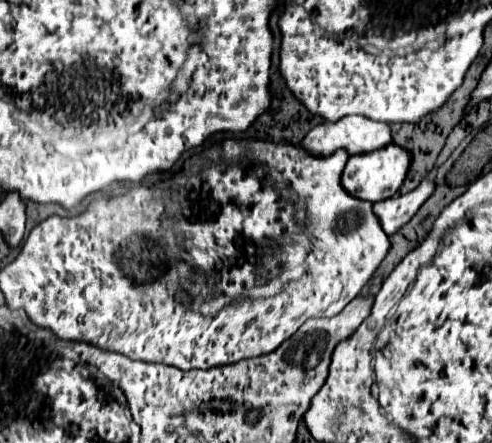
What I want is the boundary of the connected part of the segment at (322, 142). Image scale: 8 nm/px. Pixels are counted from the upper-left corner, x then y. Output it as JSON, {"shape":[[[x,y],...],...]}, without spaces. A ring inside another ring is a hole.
{"shape":[[[349,115],[349,117],[343,117],[343,119],[335,121],[335,123],[327,123],[327,121],[319,123],[301,141],[303,149],[309,155],[313,155],[313,157],[329,157],[329,155],[333,155],[339,149],[345,149],[347,155],[371,153],[371,151],[377,151],[377,149],[381,149],[381,147],[385,147],[389,143],[391,143],[389,125],[381,123],[381,121],[373,121],[373,119],[361,117],[361,115]]]}

